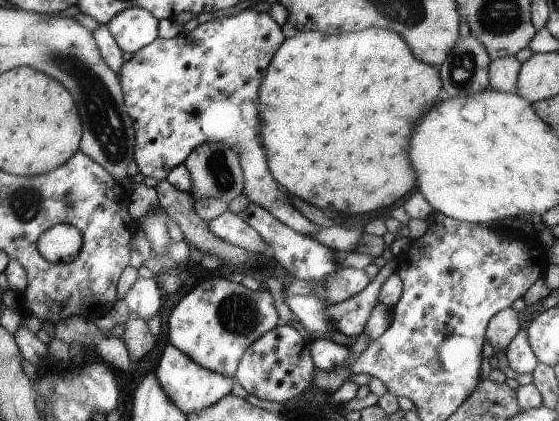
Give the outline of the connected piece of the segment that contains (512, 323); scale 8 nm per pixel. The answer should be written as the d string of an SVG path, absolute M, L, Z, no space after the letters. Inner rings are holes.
M511 307L500 310L490 318L487 325L486 339L494 353L504 352L509 341L520 329L518 312Z

